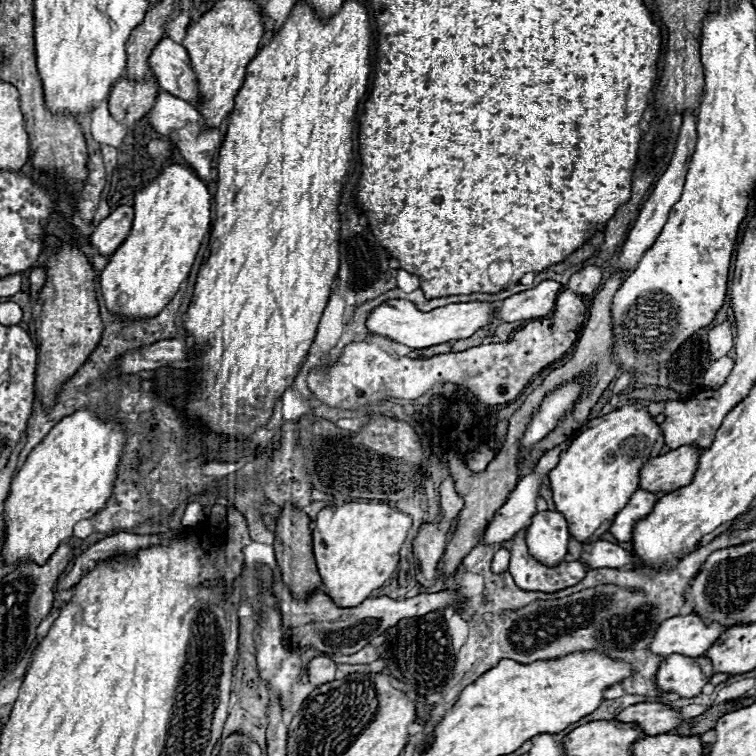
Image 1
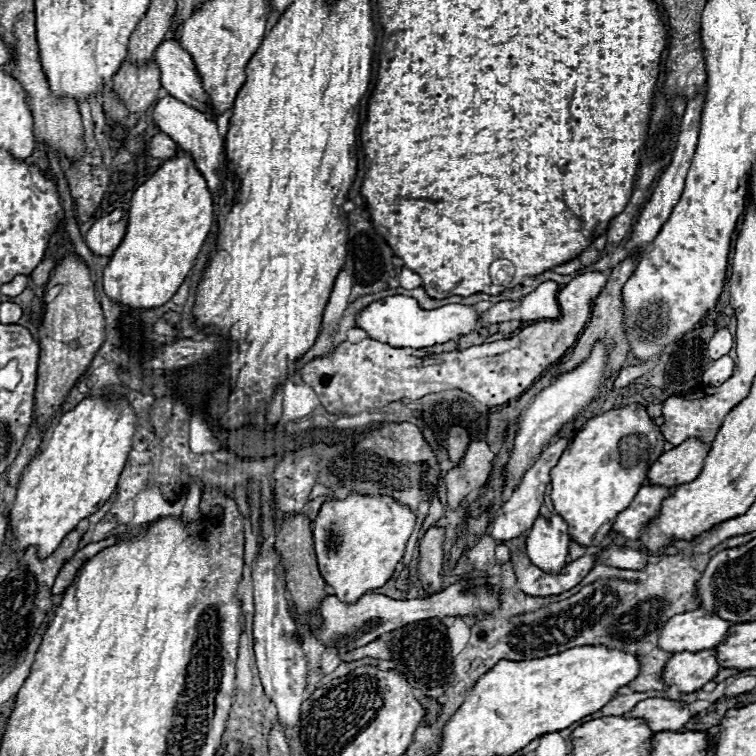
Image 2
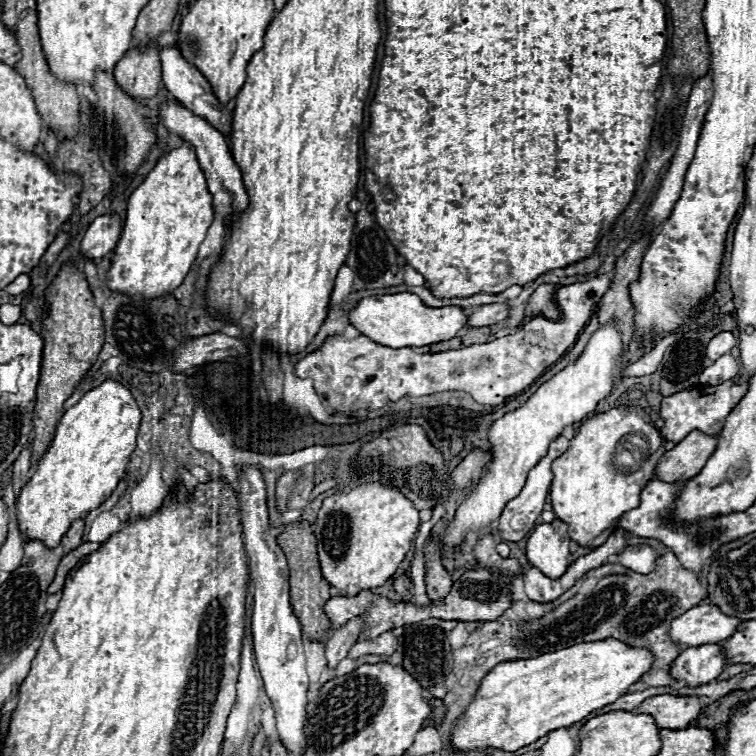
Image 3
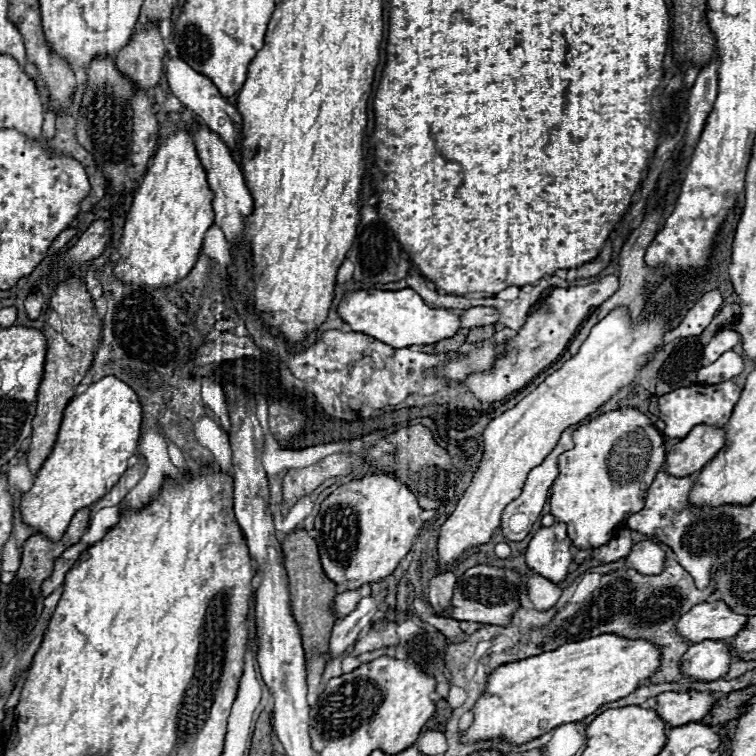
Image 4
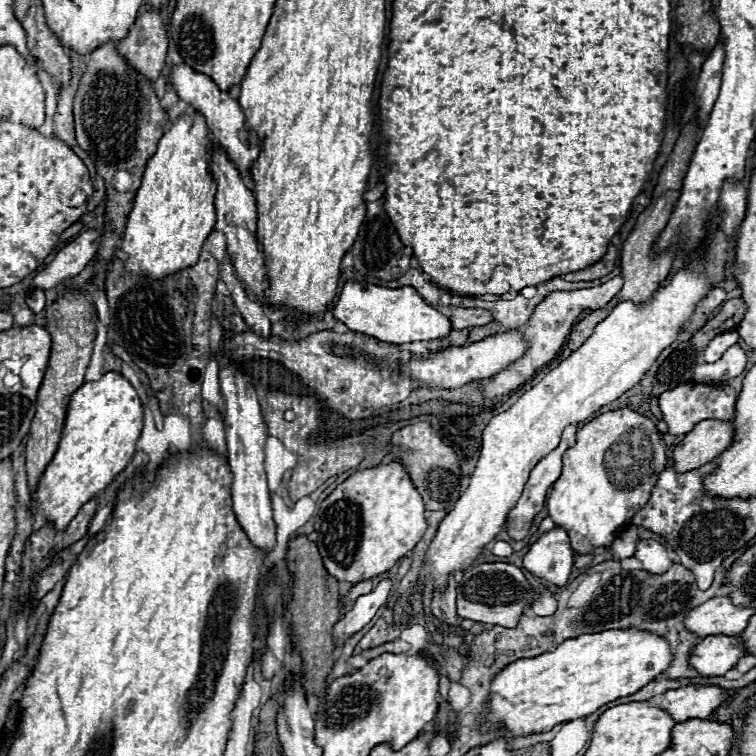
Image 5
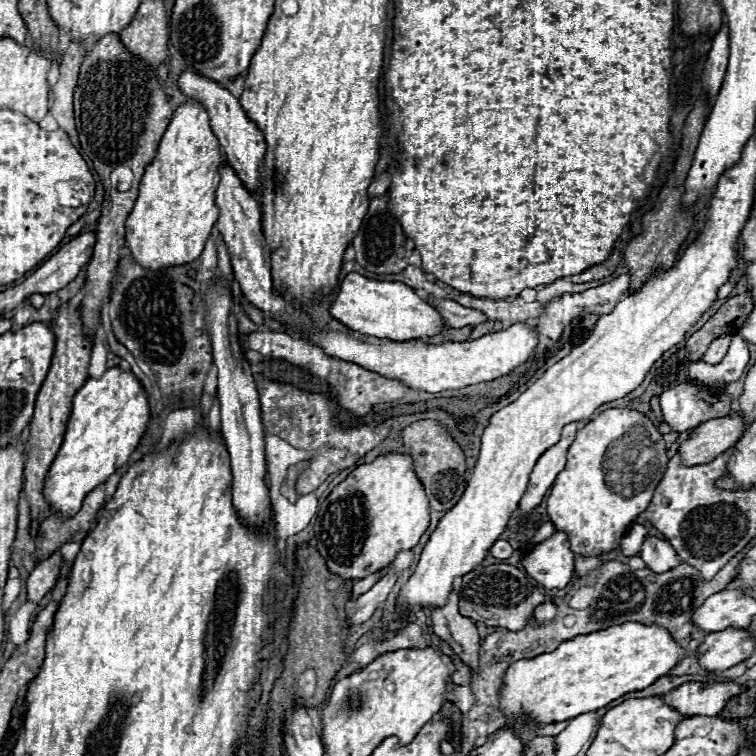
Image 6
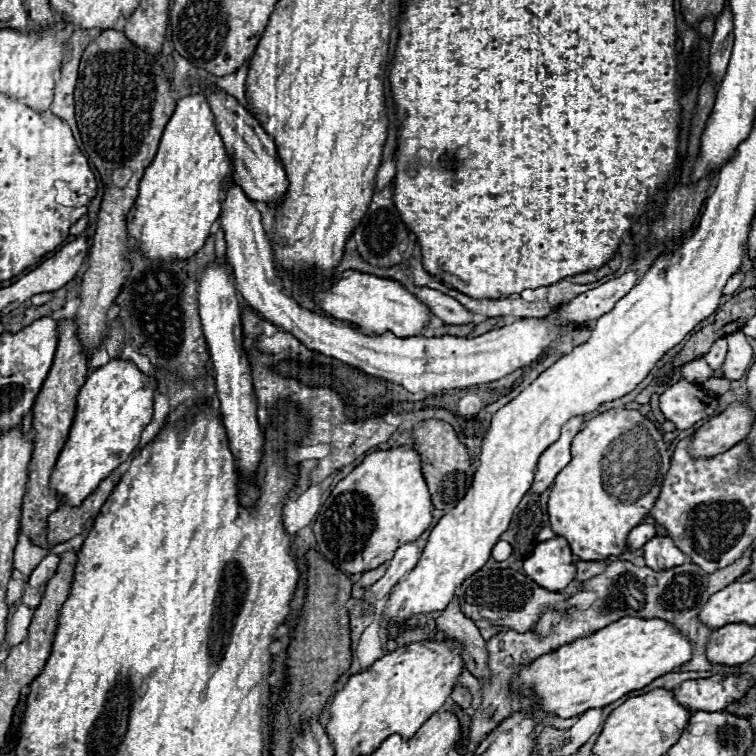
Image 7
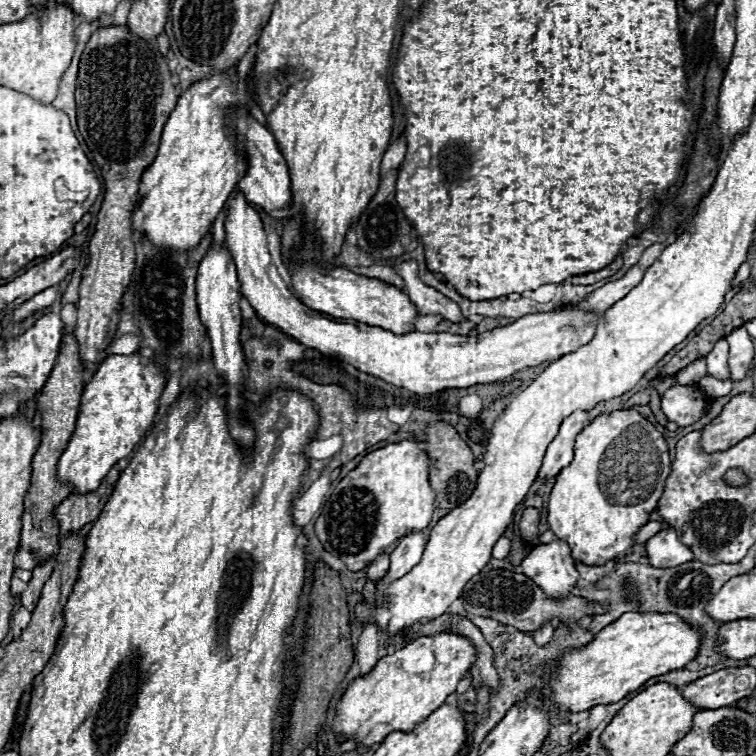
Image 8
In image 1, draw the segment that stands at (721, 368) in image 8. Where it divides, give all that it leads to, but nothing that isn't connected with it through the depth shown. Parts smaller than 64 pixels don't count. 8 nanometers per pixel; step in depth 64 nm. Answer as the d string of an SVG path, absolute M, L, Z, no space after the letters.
M722 322L722 324L714 326L708 332L708 342L710 342L710 352L712 352L714 358L726 356L734 346L734 336L732 336L730 322Z

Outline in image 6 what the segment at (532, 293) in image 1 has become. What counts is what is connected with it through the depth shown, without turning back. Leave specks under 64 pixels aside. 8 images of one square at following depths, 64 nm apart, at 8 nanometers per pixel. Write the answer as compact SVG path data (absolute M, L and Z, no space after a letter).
M428 298L428 302L440 312L440 316L444 318L446 326L450 328L464 328L464 326L478 326L482 322L486 322L486 314L482 314L480 310L472 310L472 308L464 308L452 300L432 300Z

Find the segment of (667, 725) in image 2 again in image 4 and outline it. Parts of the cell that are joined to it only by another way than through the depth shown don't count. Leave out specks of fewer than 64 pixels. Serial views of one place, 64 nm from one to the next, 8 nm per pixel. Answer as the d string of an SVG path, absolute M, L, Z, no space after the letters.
M662 692L641 707L651 709L672 728L702 720L714 706L716 696L708 692Z

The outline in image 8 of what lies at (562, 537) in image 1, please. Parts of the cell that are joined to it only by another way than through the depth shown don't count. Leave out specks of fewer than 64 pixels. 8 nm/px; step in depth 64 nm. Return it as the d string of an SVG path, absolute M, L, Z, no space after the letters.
M564 540L534 546L534 550L522 560L522 572L552 598L570 594L570 588L578 580L574 558Z

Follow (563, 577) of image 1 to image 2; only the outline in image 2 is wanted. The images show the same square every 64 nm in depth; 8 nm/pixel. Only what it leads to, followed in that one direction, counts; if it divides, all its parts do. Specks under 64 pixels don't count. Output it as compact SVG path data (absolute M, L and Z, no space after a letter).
M516 550L510 560L514 564L514 574L516 574L516 580L522 588L522 592L526 592L530 596L562 594L562 592L574 588L596 564L596 556L586 554L570 564L566 564L560 572L552 574L552 572L540 570L536 564L532 564L530 558L522 550Z

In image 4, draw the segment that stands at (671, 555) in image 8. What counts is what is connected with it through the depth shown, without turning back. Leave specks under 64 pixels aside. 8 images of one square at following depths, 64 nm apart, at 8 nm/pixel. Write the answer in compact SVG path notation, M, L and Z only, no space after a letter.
M638 542L626 556L626 560L642 574L660 574L664 568L664 558L664 550L654 542Z

